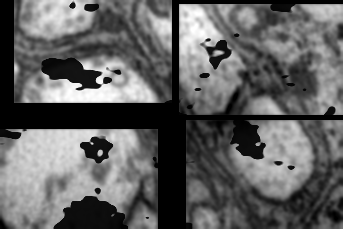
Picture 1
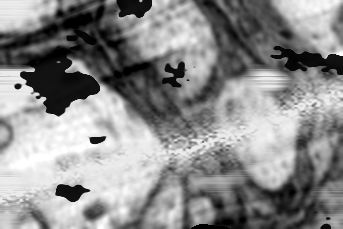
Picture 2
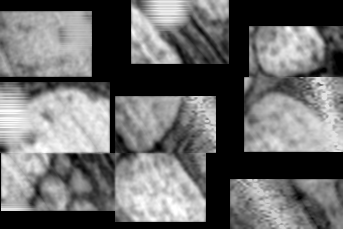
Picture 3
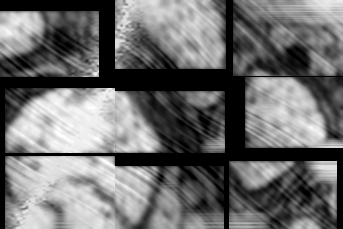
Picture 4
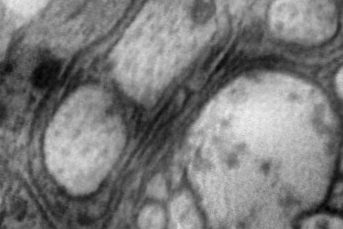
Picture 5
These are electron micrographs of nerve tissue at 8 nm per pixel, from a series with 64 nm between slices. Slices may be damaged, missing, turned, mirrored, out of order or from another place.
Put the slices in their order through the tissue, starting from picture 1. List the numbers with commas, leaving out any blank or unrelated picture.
1, 5, 3, 4, 2

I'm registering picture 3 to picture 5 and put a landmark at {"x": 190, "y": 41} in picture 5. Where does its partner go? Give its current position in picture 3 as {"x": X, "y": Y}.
{"x": 136, "y": 207}

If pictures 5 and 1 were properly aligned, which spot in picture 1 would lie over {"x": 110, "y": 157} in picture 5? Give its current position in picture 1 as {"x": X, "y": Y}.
{"x": 243, "y": 167}

